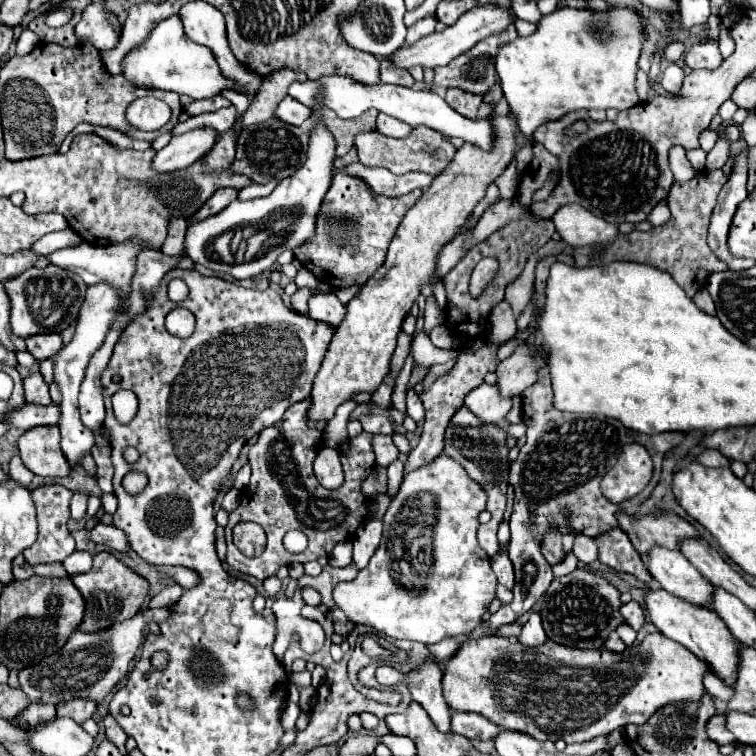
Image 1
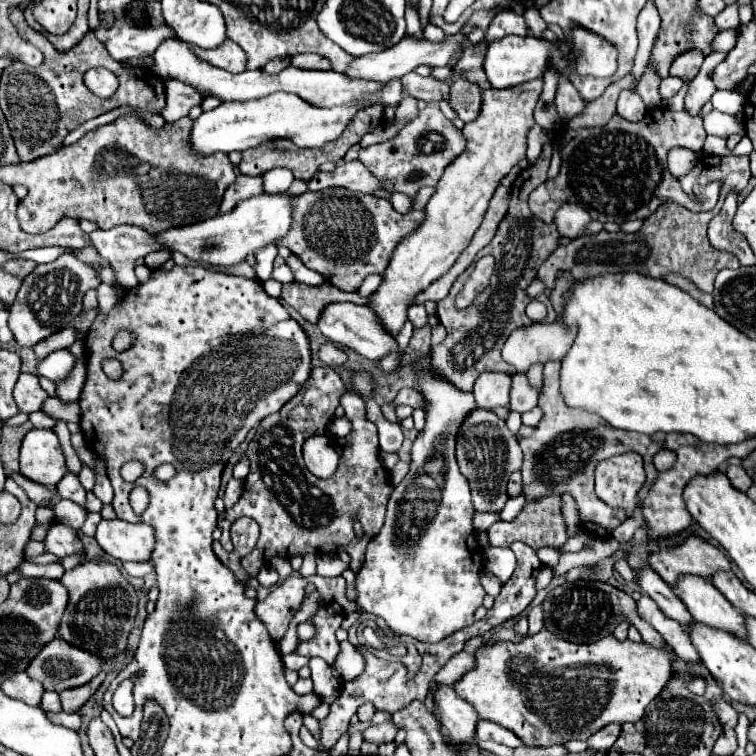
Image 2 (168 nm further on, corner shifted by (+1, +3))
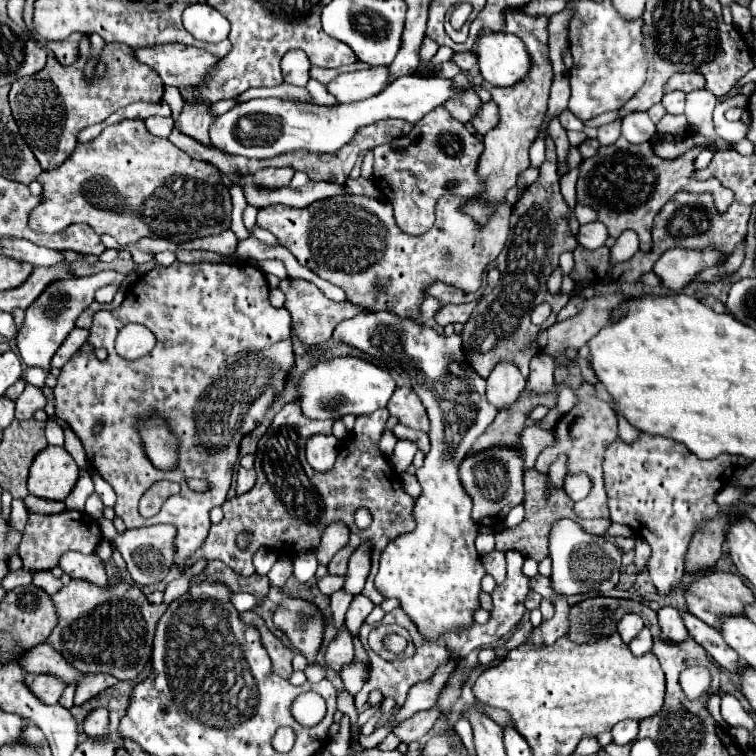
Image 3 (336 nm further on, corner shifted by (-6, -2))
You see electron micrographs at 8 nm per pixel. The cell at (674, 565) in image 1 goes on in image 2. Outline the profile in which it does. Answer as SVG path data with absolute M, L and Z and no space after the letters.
M680 575L674 585L676 595L690 609L690 615L710 627L724 629L744 639L744 619L726 597L706 579L696 575Z

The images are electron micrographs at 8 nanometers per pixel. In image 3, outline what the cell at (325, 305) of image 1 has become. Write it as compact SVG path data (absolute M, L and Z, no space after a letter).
M361 312L349 320L343 320L333 330L333 338L353 348L359 348L381 362L389 362L389 370L393 374L399 374L403 380L411 382L431 420L431 450L425 458L423 468L417 470L417 480L423 488L423 494L415 502L417 528L411 534L399 536L397 540L389 542L389 546L383 550L375 586L385 598L397 598L401 602L401 608L417 624L419 632L425 638L433 640L447 630L471 626L473 610L479 608L479 582L485 576L485 570L475 550L477 524L471 520L473 502L459 482L459 464L465 452L471 448L471 444L483 434L483 430L493 422L497 414L495 406L491 406L485 398L485 380L479 374L475 374L475 370L471 370L471 366L467 364L459 334L443 336L433 328L399 318L391 312Z

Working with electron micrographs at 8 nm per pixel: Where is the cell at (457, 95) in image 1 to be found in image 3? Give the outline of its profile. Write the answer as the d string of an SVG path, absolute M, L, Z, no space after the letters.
M487 102L483 104L483 108L479 110L479 114L473 118L473 128L485 136L489 130L493 130L499 124L499 108L495 102Z

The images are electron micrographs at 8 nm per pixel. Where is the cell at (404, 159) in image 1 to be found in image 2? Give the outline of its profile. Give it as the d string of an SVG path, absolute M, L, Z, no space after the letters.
M430 103L424 111L418 113L394 139L376 143L360 149L360 161L380 179L384 181L386 191L404 191L410 197L424 185L434 187L446 165L450 165L466 147L464 135L448 121L436 103Z

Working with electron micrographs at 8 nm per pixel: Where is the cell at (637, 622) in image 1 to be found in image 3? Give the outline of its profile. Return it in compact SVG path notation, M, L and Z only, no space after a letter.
M663 606L659 612L659 626L663 630L663 634L677 642L677 640L685 640L687 638L687 630L685 630L685 624L681 620L681 614L677 608L673 606Z

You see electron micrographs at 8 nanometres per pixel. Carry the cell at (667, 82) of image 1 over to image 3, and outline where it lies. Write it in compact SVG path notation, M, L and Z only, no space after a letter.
M669 92L663 96L661 104L665 106L667 114L683 114L685 108L685 92Z

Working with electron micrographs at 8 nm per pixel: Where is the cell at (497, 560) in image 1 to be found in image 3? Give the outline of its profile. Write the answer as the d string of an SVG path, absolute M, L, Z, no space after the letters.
M493 550L485 556L481 556L481 562L483 562L483 568L489 576L495 578L497 584L501 584L505 580L505 554L499 552L499 550Z

